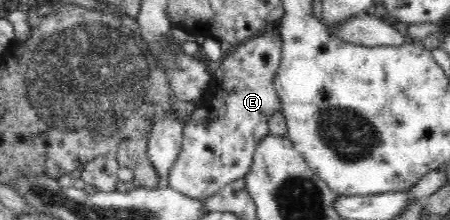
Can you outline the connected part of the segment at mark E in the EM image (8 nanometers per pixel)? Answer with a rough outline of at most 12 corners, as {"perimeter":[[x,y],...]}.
{"perimeter":[[279,30],[224,55],[184,122],[170,188],[244,179],[281,109]]}

